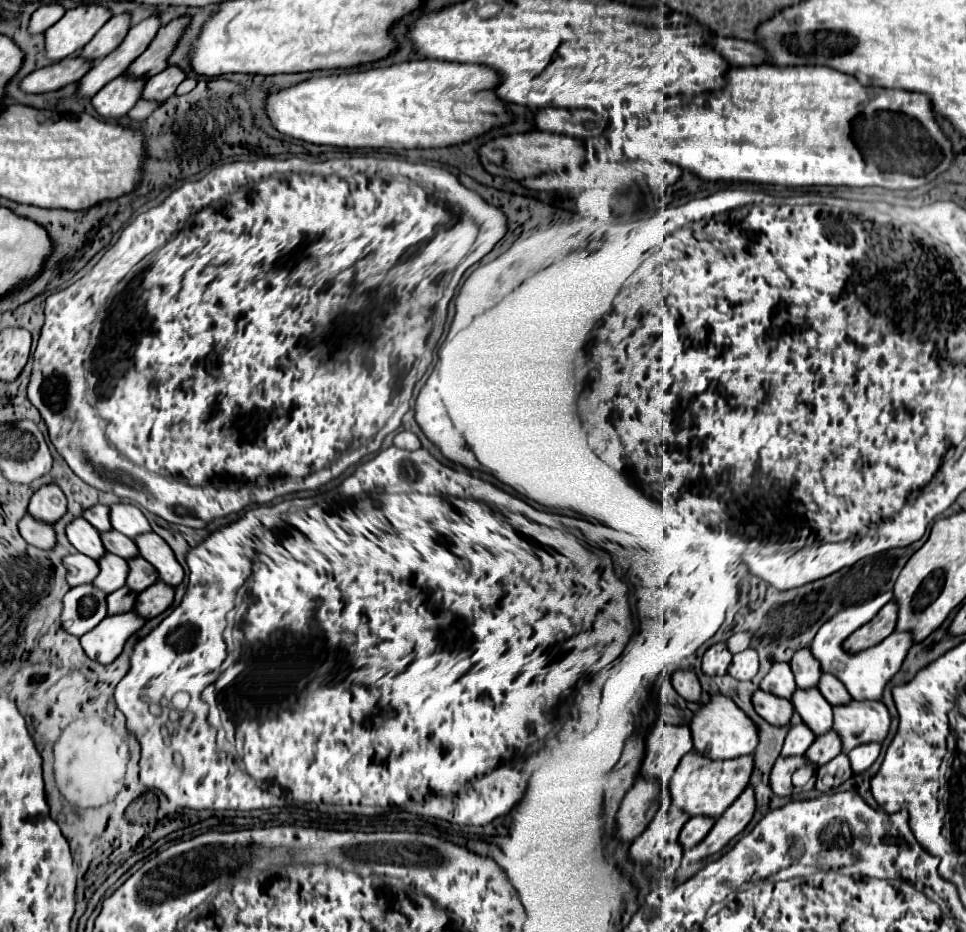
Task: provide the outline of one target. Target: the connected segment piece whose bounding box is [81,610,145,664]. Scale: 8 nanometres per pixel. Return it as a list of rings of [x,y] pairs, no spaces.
[[[133,610],[127,614],[107,616],[93,630],[81,636],[81,646],[89,658],[101,664],[111,664],[121,654],[127,638],[133,636],[143,624],[145,618]]]

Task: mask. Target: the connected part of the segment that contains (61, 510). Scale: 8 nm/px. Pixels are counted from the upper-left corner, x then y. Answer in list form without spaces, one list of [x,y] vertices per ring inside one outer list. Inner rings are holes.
[[[45,484],[31,496],[27,510],[33,518],[55,524],[65,514],[67,500],[57,484]]]

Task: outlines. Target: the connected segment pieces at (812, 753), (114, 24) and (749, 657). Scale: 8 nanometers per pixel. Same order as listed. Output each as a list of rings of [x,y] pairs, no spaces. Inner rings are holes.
[[[827,732],[825,736],[815,738],[815,742],[807,750],[807,758],[813,764],[823,766],[825,762],[833,760],[839,752],[841,752],[841,740],[837,740],[837,732]]]
[[[131,14],[113,16],[81,50],[81,56],[87,60],[105,58],[109,52],[113,52],[123,42],[123,36],[129,32],[129,28],[131,28]]]
[[[747,648],[733,656],[733,662],[729,666],[729,674],[737,680],[751,680],[759,670],[757,652],[753,648]]]

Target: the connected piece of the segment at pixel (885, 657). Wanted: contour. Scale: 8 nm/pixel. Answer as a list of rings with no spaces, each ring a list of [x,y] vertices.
[[[875,598],[865,602],[865,604],[843,608],[841,612],[837,612],[837,616],[827,620],[819,628],[815,640],[811,642],[811,652],[821,662],[821,670],[835,674],[845,684],[845,688],[849,690],[849,694],[855,700],[879,700],[881,694],[883,694],[885,684],[899,672],[909,648],[913,646],[913,638],[899,638],[899,652],[857,652],[857,654],[845,652],[843,650],[845,638],[849,634],[853,634],[857,628],[861,628],[867,620],[871,620],[875,610],[877,610],[875,608]]]

